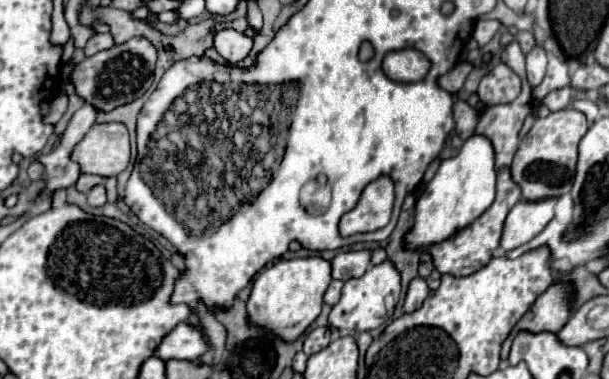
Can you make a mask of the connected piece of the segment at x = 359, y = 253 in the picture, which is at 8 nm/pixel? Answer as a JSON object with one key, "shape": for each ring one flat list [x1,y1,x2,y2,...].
{"shape":[[353,250,353,252,341,252,333,258,333,278,337,280,351,280,365,274,365,270,371,264,371,252,369,250]]}

